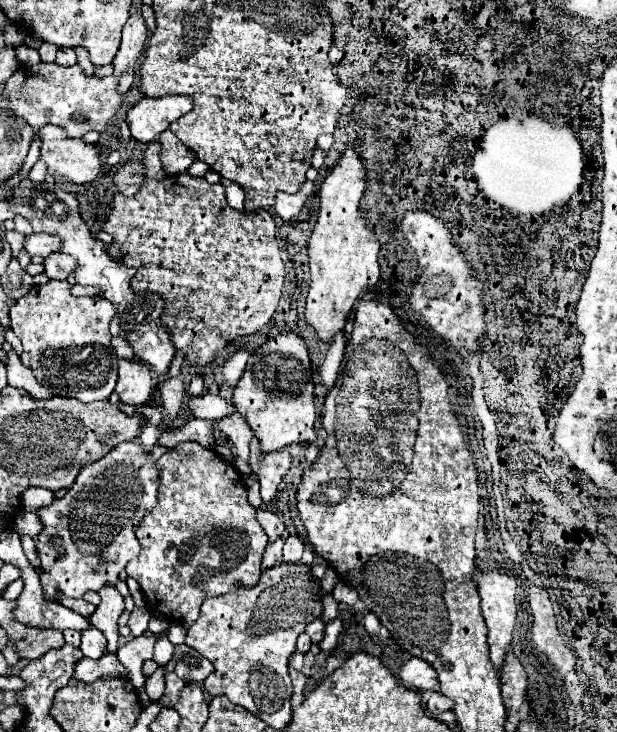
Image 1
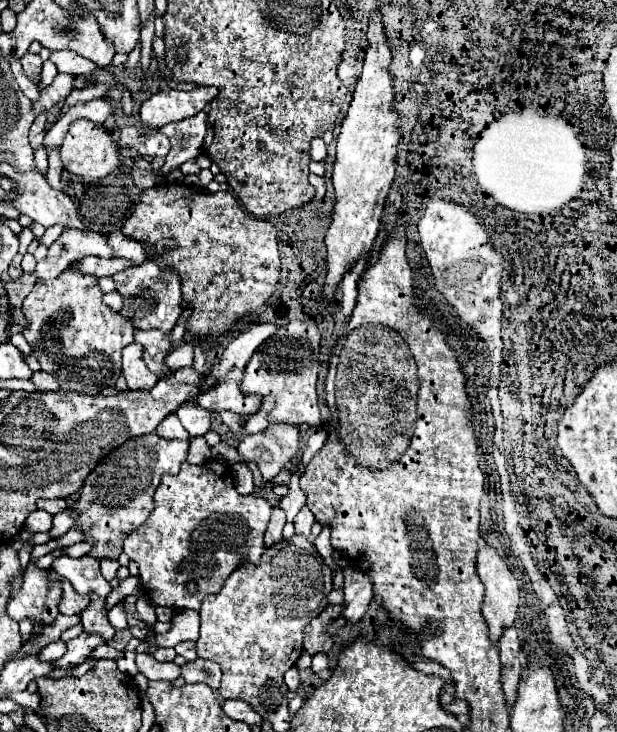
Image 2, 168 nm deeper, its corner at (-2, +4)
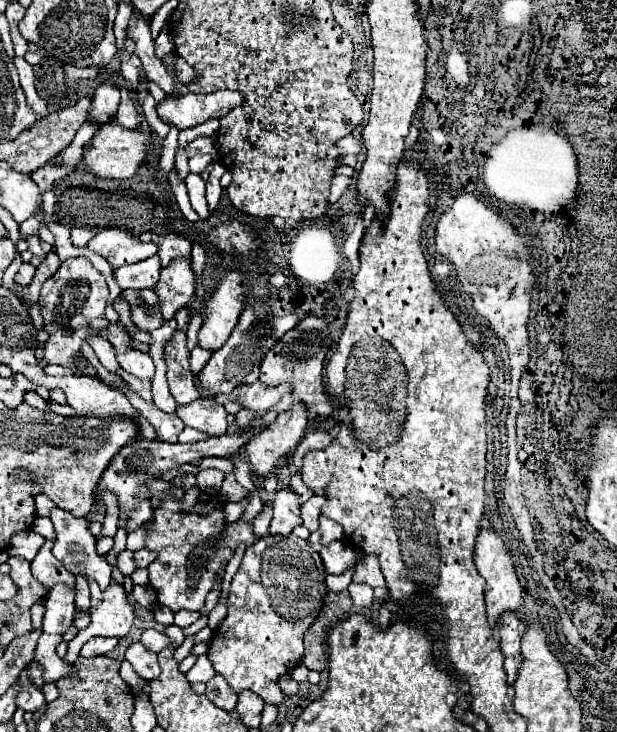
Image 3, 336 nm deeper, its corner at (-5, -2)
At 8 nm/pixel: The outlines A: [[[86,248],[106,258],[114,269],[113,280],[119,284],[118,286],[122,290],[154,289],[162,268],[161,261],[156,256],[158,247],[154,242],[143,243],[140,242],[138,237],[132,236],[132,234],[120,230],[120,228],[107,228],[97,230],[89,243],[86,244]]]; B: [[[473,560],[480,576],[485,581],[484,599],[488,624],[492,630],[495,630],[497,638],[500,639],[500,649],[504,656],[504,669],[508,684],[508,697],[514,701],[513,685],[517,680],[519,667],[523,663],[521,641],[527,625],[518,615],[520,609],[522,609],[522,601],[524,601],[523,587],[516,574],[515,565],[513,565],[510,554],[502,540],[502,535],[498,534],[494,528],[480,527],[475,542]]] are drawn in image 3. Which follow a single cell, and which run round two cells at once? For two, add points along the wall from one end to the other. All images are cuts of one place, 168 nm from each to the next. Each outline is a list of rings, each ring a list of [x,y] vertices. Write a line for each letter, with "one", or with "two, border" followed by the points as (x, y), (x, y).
A: two, border (155, 255), (153, 254), (144, 259), (113, 268)
B: two, border (517, 613), (505, 612), (498, 619), (495, 629)

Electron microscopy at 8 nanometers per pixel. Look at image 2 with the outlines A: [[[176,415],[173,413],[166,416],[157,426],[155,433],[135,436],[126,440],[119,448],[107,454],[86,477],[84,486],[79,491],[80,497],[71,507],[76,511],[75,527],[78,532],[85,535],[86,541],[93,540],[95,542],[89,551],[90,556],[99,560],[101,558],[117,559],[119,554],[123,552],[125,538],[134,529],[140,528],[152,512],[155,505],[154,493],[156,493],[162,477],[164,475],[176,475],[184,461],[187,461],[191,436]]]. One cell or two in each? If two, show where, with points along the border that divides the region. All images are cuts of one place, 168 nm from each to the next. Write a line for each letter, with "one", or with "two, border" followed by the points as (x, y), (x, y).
A: two, border (155, 433), (166, 438), (188, 439)

